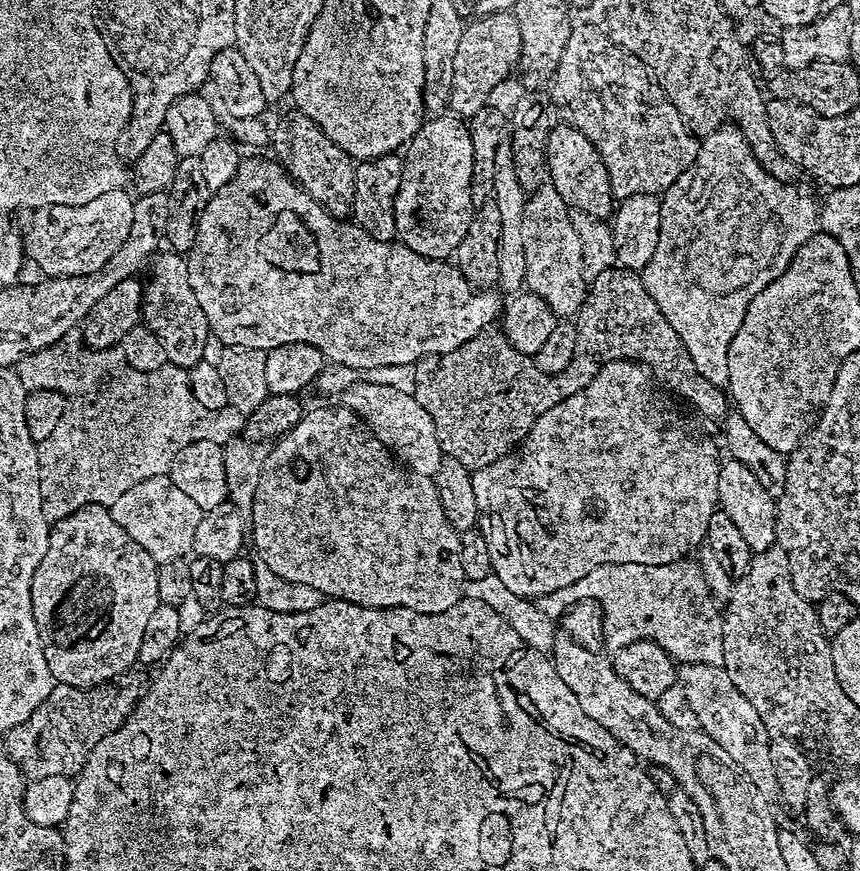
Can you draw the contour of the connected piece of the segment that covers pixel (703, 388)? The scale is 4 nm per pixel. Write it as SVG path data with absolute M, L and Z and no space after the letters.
M619 266L603 271L587 285L584 301L574 317L574 323L578 334L574 359L557 376L542 374L535 359L514 350L514 346L510 346L500 330L479 332L477 336L470 338L470 342L462 342L458 350L450 350L441 356L424 356L416 361L412 395L415 396L418 406L422 406L426 414L430 414L430 422L434 422L434 434L438 436L438 446L445 456L462 462L462 466L466 466L472 473L482 470L484 466L490 466L490 462L498 462L498 458L509 456L528 437L534 422L538 422L538 418L542 418L546 410L554 410L554 406L581 392L600 373L604 364L615 360L634 360L637 364L644 365L653 381L667 389L673 397L681 396L702 415L709 416L716 422L723 421L725 412L730 408L729 397L721 389L706 382L702 374L698 374L678 334L672 331L670 322L666 322L666 314L662 314L662 310L658 310L658 302L650 298L641 273Z

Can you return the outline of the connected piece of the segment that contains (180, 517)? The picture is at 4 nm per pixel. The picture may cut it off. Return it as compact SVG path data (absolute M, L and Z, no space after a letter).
M166 474L146 478L146 482L138 482L138 486L130 486L130 490L126 490L126 494L122 494L122 498L118 498L110 505L110 511L114 522L118 522L118 526L130 538L134 538L134 542L138 542L138 546L142 546L142 550L146 550L146 554L150 554L150 558L154 558L157 565L171 560L185 559L192 552L194 530L198 530L198 522L202 522L205 514L184 491L178 490L178 486L174 486L174 482Z

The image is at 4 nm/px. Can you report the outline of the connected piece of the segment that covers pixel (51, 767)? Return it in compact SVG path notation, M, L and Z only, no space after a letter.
M129 670L118 674L113 680L96 684L92 688L79 688L69 684L53 683L46 702L18 726L3 733L2 746L8 757L18 766L18 770L28 780L47 778L54 774L75 777L90 758L90 750L106 738L128 715L136 709L136 704L144 697L144 689L150 680L146 675Z

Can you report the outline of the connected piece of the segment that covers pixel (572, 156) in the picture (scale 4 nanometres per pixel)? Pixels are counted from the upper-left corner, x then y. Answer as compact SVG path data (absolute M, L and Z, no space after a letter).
M553 128L548 143L548 178L554 190L562 194L562 202L566 202L569 209L585 212L601 221L607 221L613 215L614 197L606 166L596 152L596 147L577 128Z

